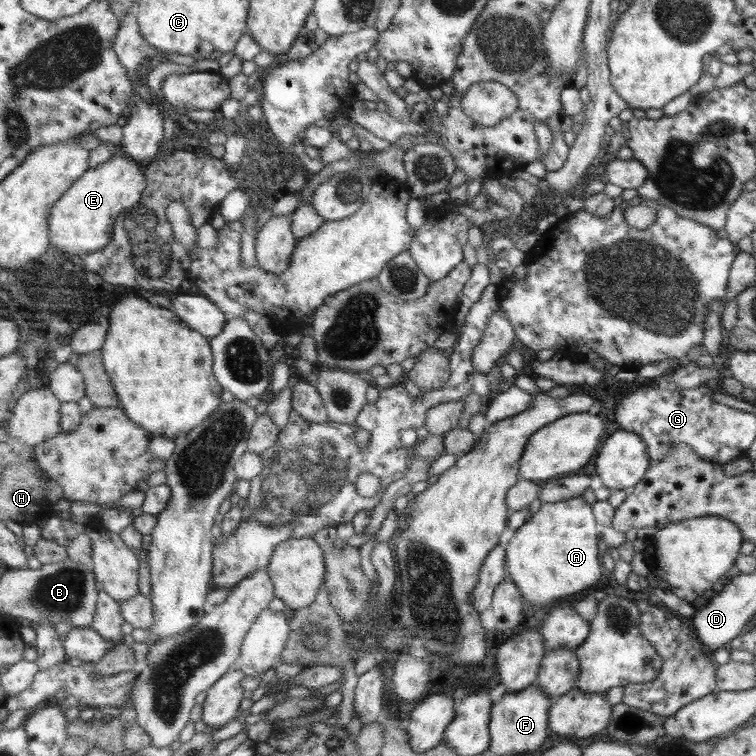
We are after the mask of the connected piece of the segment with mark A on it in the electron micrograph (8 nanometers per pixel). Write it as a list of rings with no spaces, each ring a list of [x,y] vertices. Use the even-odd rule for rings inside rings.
[[[581,495],[557,502],[543,502],[539,509],[505,538],[505,574],[535,608],[577,594],[601,578],[599,526]]]

